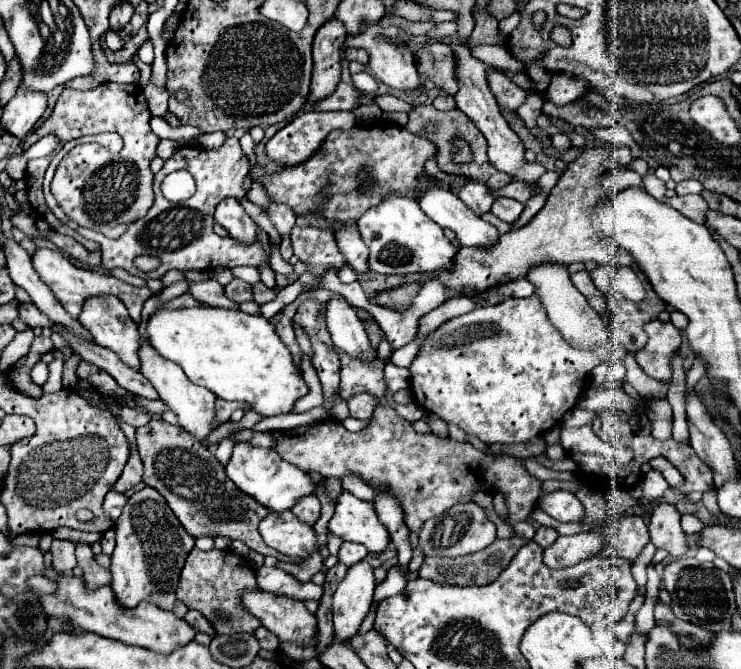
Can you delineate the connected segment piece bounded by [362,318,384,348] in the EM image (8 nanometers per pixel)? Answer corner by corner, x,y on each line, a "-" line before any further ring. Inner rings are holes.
370,318
362,320
362,324
364,324
366,332
368,332
370,346
372,346
372,348
378,348
378,344
384,340
384,332
382,332
382,328
380,328
380,326
378,326
374,320
370,320

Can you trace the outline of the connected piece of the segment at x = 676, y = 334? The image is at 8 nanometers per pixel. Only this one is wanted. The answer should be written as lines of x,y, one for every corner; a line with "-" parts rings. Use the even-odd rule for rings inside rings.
660,320
648,322
644,330
648,334
648,344
636,352
636,362
648,376
668,380
672,376
672,358
682,344
682,334
672,322

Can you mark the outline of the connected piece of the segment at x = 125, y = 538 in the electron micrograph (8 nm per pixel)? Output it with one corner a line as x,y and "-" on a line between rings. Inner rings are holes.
144,486
128,498
122,516
114,524
116,550
112,552
110,586
116,590
116,598
120,598
122,606
136,606
136,602
148,600
164,610
176,612
176,616
182,618
188,608
176,600
174,590
186,556
194,546
194,538
186,534
178,518
170,512
172,510
166,500
152,486

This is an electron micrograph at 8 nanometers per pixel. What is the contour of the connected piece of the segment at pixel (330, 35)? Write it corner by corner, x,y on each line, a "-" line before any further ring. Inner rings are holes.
330,18
314,36
312,54
314,54
314,72
310,86
310,104
324,94
332,94
336,82
340,80
340,52
346,38
346,28
340,20

